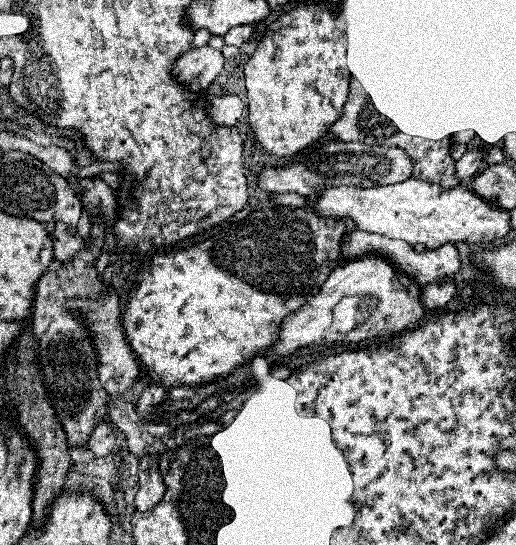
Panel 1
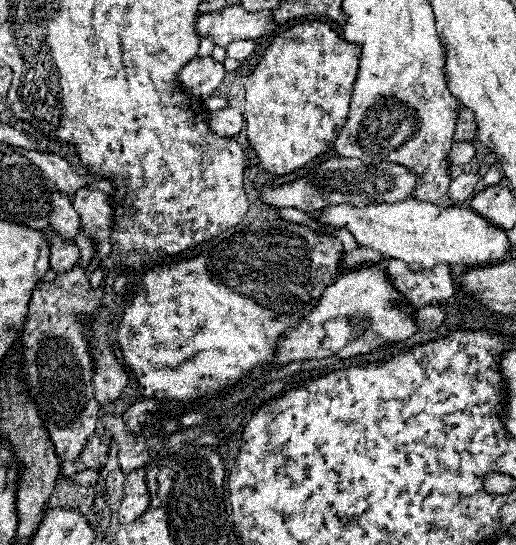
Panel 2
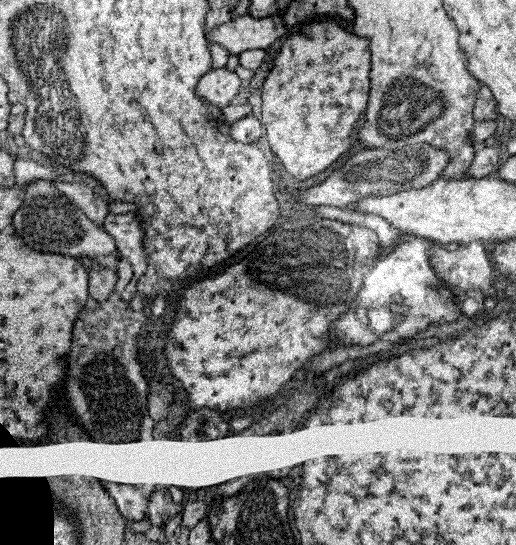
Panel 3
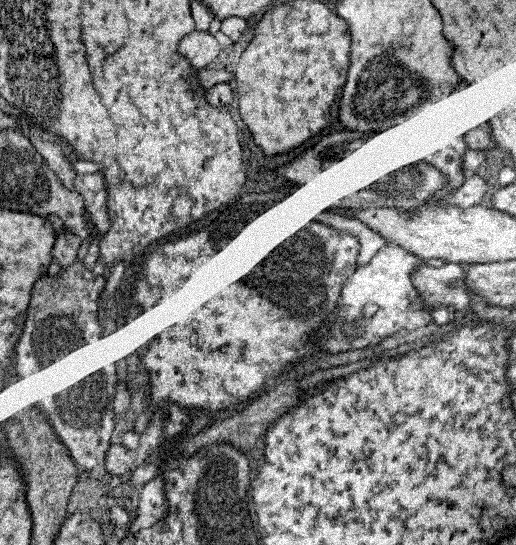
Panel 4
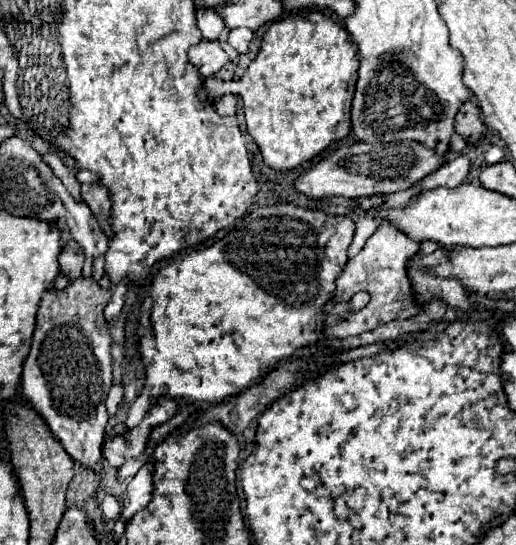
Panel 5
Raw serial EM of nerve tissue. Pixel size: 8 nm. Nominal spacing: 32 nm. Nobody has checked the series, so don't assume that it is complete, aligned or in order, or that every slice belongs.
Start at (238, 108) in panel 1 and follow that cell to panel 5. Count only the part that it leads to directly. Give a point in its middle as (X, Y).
(227, 105)

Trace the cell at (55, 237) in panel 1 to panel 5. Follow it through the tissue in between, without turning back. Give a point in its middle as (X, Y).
(72, 260)

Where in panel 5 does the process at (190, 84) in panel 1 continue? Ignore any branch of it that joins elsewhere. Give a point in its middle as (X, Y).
(208, 57)

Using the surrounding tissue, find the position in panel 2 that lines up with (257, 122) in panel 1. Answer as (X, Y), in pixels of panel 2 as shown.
(255, 136)

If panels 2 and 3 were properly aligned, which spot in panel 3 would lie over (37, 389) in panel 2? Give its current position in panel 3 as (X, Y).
(89, 413)

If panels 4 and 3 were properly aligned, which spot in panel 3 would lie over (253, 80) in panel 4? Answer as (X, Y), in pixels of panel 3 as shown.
(277, 110)

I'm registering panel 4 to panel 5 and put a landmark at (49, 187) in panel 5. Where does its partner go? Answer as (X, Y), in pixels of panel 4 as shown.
(45, 180)

